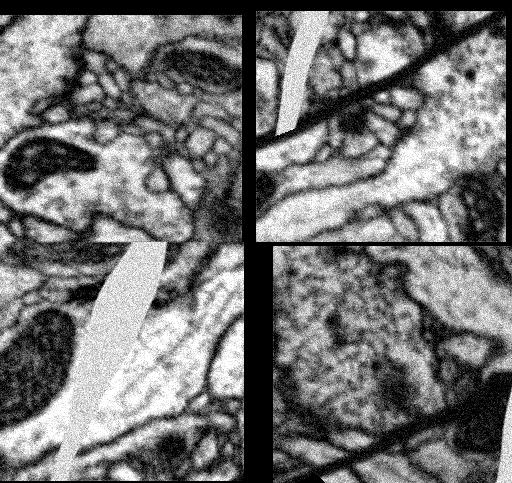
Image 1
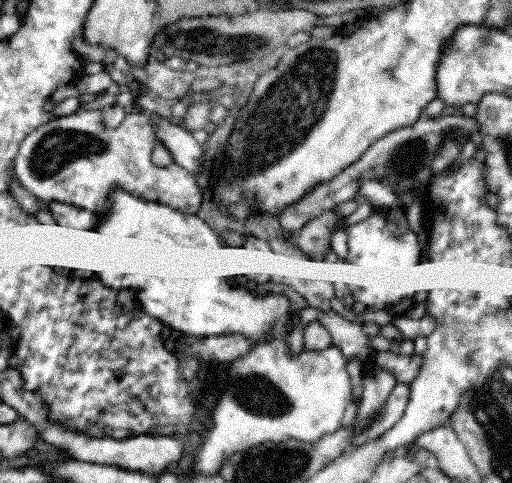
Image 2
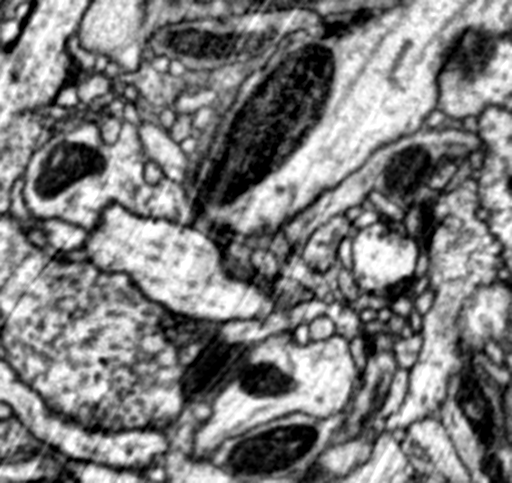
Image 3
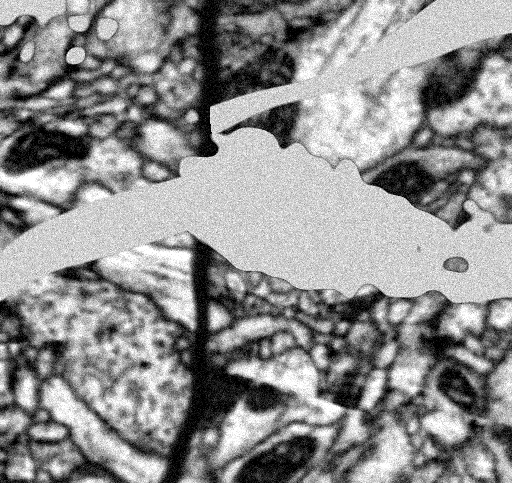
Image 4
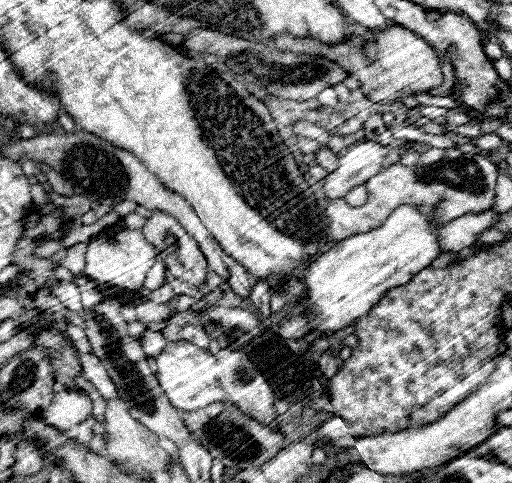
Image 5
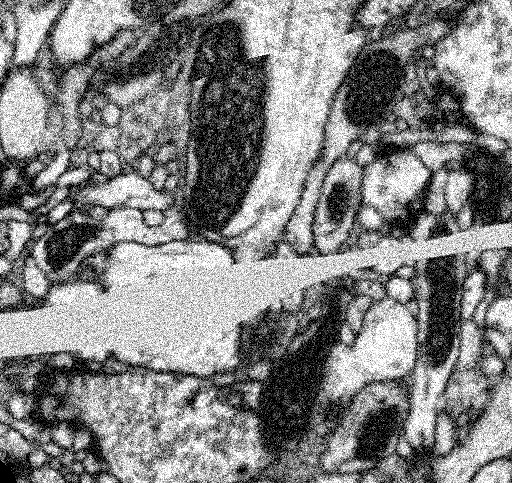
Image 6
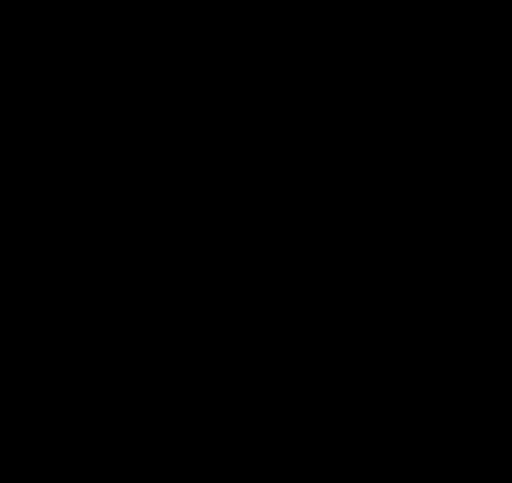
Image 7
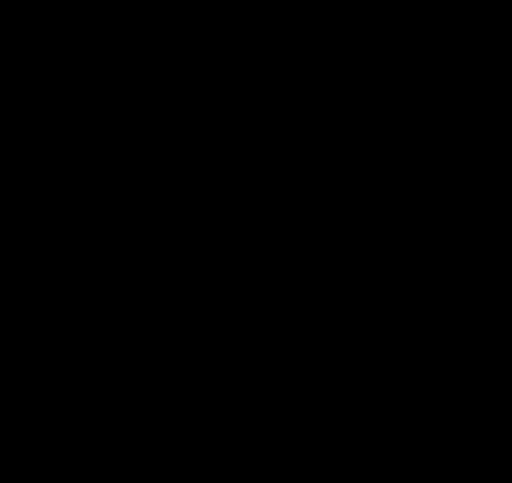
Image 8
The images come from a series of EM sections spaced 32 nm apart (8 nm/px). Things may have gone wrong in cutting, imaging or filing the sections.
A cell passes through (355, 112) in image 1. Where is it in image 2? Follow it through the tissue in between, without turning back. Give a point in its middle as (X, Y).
(350, 338)

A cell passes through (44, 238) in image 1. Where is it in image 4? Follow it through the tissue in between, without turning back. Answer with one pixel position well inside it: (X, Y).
(34, 212)

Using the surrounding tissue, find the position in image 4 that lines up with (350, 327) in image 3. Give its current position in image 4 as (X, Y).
(309, 338)

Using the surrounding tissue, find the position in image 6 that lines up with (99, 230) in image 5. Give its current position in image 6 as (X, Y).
(396, 143)

